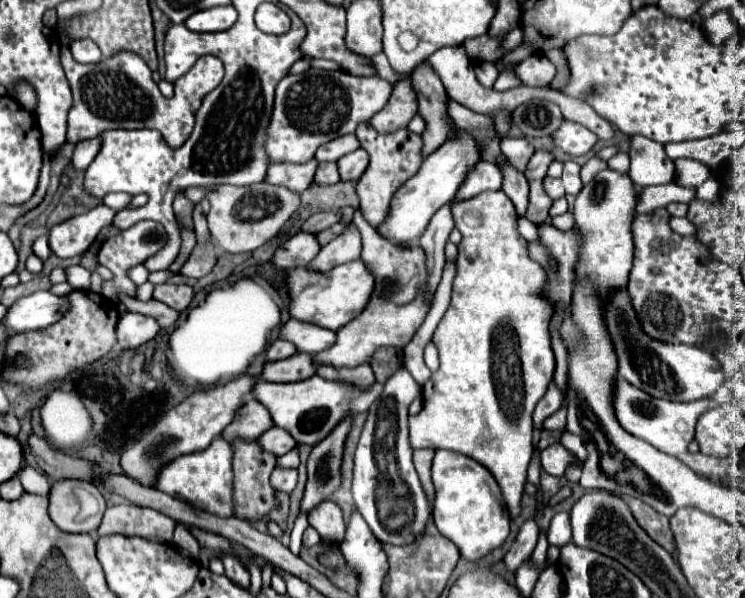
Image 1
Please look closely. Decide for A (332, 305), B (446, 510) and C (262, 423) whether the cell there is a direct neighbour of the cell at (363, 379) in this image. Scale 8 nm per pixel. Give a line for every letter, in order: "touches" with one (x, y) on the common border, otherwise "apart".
A: apart
B: apart
C: apart

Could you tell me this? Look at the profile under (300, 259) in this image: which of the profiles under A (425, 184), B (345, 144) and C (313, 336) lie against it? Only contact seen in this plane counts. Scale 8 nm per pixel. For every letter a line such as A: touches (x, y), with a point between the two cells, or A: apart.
A: apart
B: apart
C: apart

